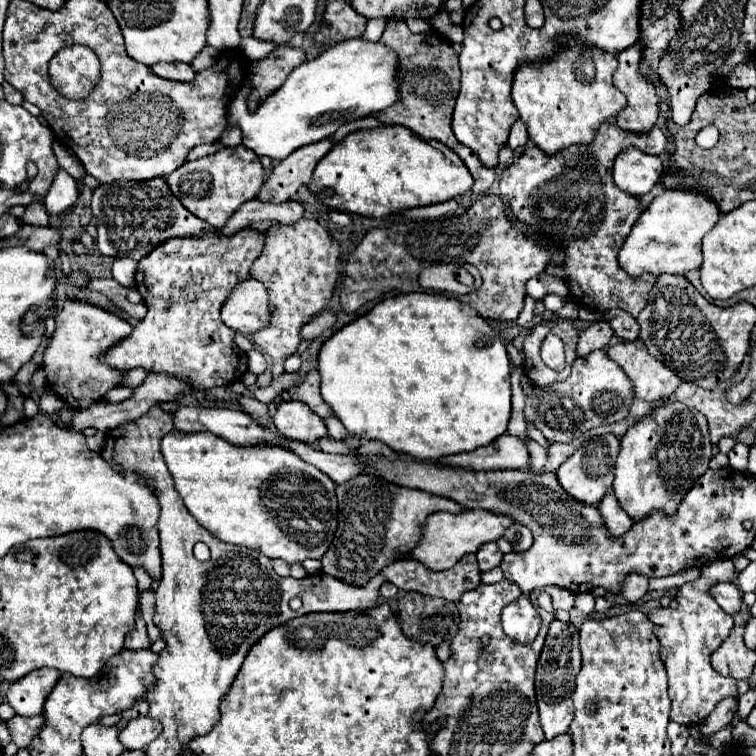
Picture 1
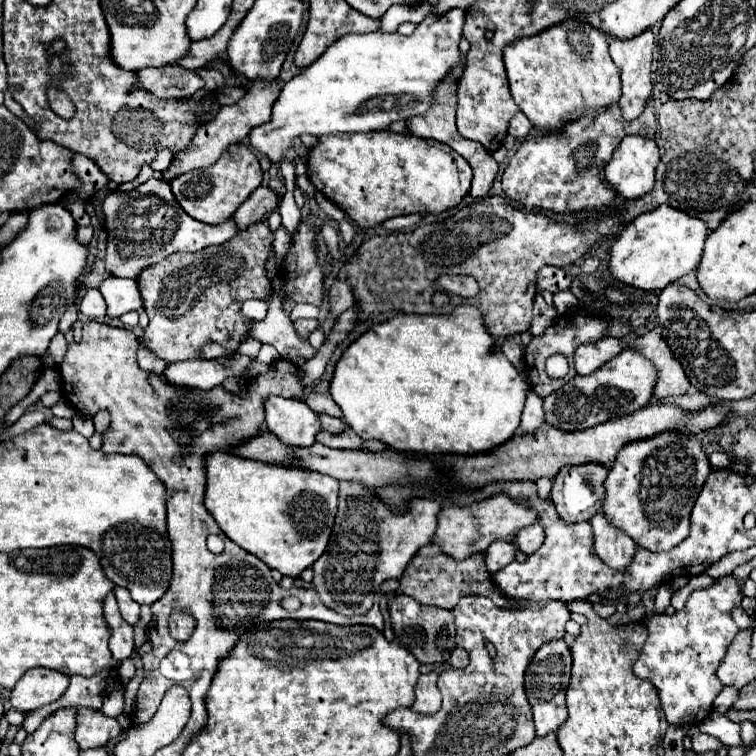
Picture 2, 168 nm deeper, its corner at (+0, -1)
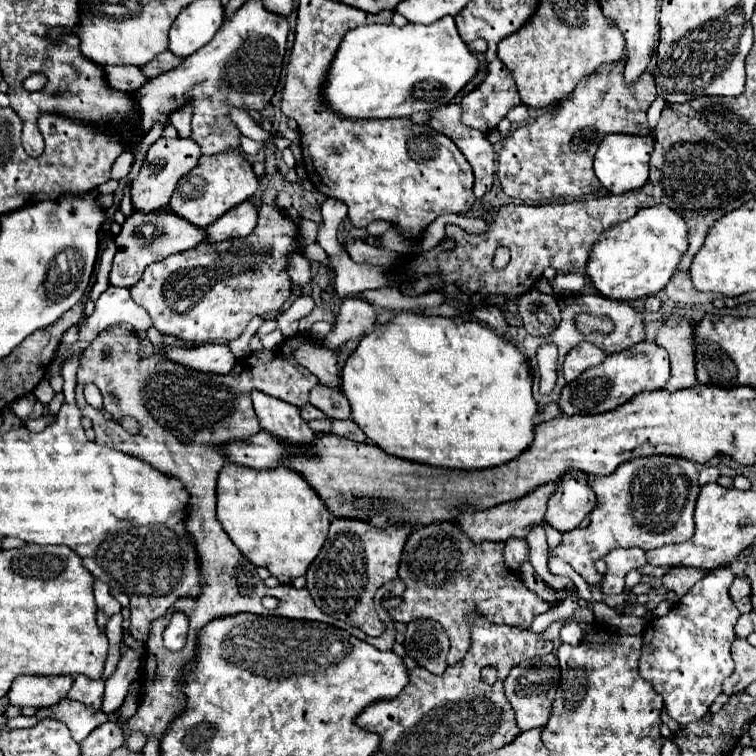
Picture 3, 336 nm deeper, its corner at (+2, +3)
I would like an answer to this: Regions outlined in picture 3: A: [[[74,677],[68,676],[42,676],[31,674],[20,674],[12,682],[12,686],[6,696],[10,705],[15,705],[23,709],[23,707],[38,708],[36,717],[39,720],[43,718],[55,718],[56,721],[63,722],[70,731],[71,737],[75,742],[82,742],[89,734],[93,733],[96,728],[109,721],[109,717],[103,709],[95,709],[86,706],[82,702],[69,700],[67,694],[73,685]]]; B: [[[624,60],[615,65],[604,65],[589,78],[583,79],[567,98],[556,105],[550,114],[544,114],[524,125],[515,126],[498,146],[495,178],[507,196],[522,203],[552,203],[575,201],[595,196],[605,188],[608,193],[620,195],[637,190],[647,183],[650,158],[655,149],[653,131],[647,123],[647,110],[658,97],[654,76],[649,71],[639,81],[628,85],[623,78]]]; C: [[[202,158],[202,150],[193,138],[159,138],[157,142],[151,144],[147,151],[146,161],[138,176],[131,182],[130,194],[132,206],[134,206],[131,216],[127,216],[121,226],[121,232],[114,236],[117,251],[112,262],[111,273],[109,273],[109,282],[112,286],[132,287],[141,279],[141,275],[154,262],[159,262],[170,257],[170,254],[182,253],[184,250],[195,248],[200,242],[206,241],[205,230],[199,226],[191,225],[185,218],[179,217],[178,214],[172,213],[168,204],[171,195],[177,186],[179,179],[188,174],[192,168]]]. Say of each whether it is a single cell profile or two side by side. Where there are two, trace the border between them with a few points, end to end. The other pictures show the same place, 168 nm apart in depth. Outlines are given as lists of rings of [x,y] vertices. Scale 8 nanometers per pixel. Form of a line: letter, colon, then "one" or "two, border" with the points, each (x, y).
A: two, border (65, 697), (53, 705), (38, 709)
B: two, border (652, 134), (612, 132), (600, 141), (593, 156), (592, 168), (603, 187)
C: two, border (167, 207), (155, 209), (152, 212), (140, 212), (134, 209)

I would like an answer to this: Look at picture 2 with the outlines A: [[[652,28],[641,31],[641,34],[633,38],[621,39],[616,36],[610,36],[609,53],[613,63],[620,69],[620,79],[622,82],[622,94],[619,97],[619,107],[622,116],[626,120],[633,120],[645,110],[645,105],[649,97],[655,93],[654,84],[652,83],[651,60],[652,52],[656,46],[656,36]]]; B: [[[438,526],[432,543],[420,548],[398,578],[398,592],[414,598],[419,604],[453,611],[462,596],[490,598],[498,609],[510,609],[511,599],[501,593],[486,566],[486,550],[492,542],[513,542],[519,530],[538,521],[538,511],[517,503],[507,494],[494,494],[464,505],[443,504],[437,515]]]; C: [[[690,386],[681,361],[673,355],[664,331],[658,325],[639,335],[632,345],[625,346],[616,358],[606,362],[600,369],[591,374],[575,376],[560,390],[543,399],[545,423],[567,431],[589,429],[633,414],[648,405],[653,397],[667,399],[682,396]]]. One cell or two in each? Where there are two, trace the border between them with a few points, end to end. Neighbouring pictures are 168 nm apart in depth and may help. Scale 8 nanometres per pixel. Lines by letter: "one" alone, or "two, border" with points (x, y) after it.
A: one
B: two, border (432, 543), (436, 543), (446, 553), (459, 560), (478, 551), (485, 553)
C: two, border (632, 344), (656, 368), (657, 381), (653, 388), (654, 396)

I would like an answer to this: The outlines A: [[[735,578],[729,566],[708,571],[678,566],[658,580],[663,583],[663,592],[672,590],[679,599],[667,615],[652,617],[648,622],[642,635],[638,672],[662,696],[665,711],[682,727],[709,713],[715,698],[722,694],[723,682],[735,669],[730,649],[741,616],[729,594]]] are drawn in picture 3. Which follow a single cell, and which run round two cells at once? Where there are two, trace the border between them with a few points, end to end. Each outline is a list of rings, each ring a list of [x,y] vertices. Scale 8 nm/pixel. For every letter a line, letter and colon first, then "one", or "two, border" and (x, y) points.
A: two, border (708, 571), (693, 585), (679, 598)

